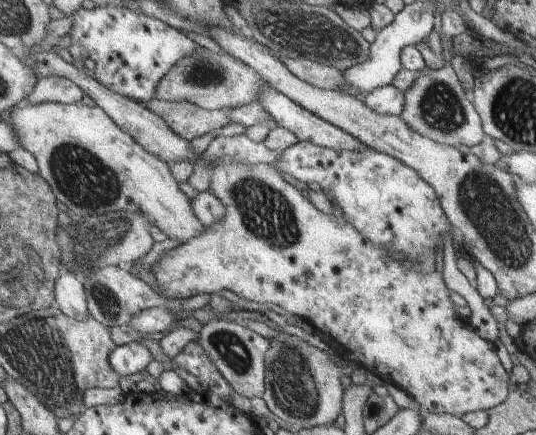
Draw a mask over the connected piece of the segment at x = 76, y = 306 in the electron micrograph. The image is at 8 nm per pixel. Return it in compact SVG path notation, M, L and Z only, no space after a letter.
M63 272L57 283L56 305L68 317L89 317L88 297L84 285L73 273Z

